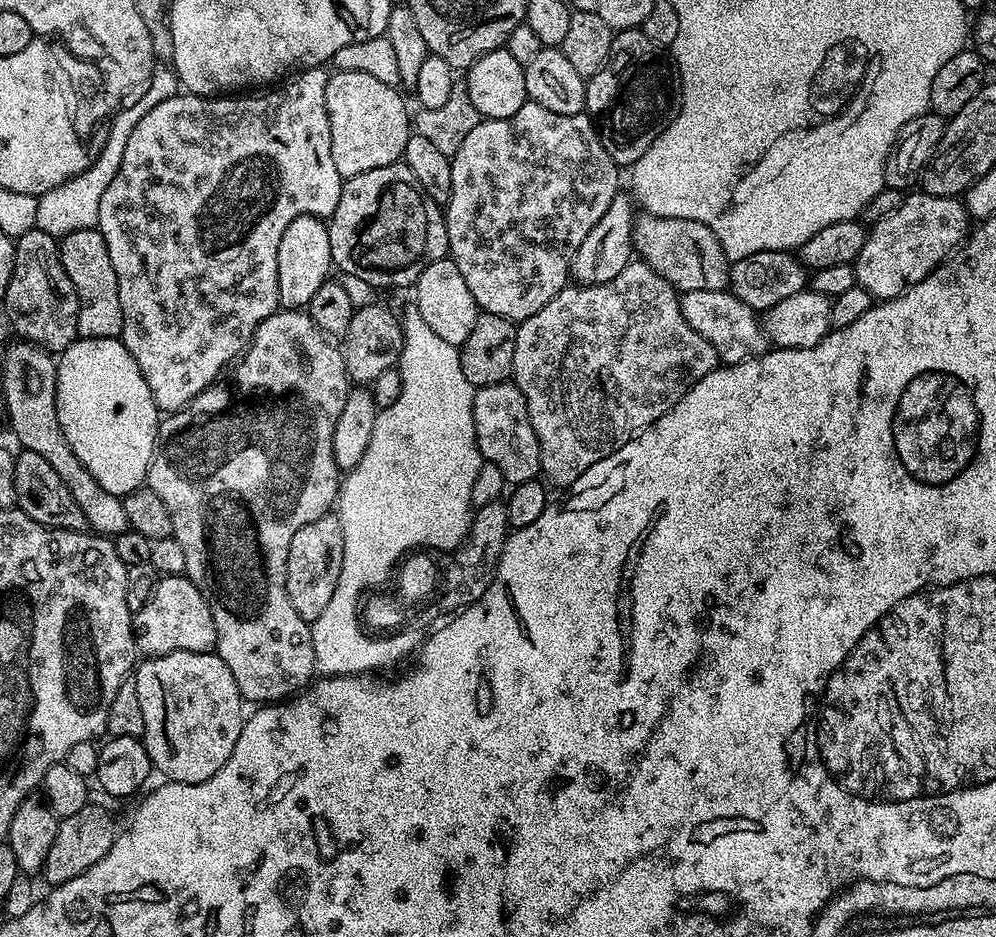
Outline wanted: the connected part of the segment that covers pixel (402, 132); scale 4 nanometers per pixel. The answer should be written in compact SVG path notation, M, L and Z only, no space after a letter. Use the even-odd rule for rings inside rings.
M333 71L329 75L326 86L326 110L330 118L330 150L334 154L334 166L338 166L340 177L366 174L366 170L390 166L403 157L410 135L410 112L408 116L408 108L396 91L393 85L378 82L378 78L370 78L370 74Z

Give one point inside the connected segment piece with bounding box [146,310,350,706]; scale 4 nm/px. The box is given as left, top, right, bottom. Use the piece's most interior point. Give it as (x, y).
(247, 463)

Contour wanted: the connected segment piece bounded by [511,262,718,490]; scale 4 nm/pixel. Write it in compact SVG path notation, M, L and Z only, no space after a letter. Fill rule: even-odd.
M633 262L626 266L626 270L622 270L622 274L618 274L618 278L610 278L610 282L582 284L562 289L554 298L550 298L550 302L546 302L546 306L542 306L542 310L538 310L538 314L519 321L514 342L514 366L511 379L526 398L530 426L534 426L534 434L538 438L540 470L543 479L549 485L557 484L558 487L564 488L563 490L571 489L573 482L582 474L586 474L586 470L590 470L594 462L602 462L602 458L614 454L614 450L626 446L626 442L630 442L642 430L658 422L658 418L662 418L666 410L670 410L683 398L686 390L690 390L690 386L706 378L706 374L710 374L718 367L714 346L706 342L706 338L702 338L702 334L698 334L698 330L694 330L690 322L686 322L680 309L680 297L681 293L677 292L672 284L666 282L666 278L662 278L662 274L654 271L649 264Z

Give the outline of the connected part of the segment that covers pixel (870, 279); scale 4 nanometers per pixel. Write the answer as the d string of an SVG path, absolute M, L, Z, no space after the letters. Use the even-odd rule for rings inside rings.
M923 190L909 191L904 197L902 206L898 206L894 214L889 214L887 218L882 218L882 222L867 229L868 237L854 262L856 283L863 286L877 301L892 300L895 296L901 296L907 288L922 282L938 265L943 264L963 245L969 232L970 217L964 208L963 199L926 194Z

